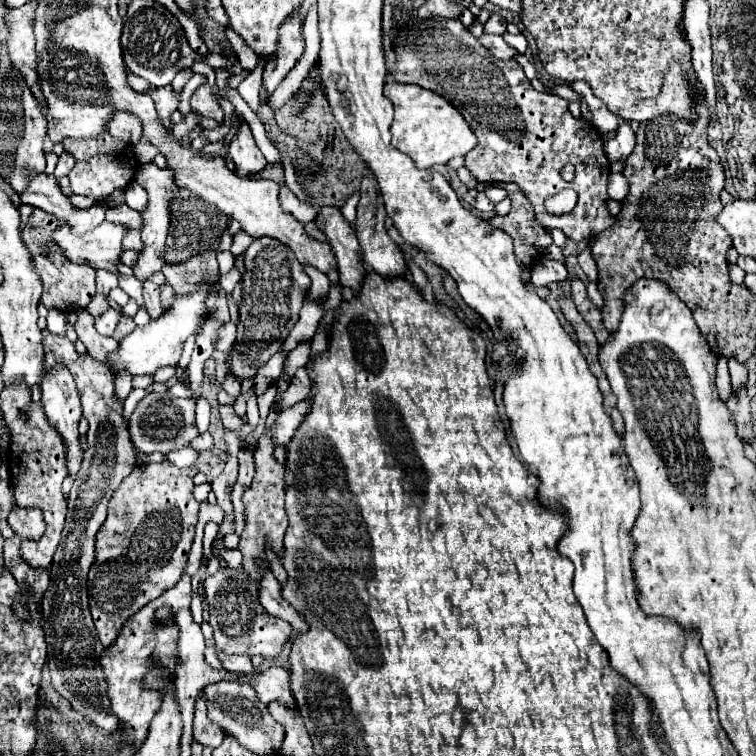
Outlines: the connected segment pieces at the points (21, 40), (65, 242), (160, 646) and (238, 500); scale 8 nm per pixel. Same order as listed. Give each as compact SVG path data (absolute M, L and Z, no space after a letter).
M36 1L26 3L26 7L8 9L6 23L10 27L10 33L8 33L6 47L8 47L10 61L24 75L36 101L42 105L42 109L46 109L46 97L42 95L40 79L36 71L36 43L34 43L34 29L32 29L34 9L36 9Z
M110 221L100 223L94 231L84 235L74 235L70 227L58 225L52 231L52 241L72 263L86 263L92 269L108 269L118 273L116 263L122 253L122 237L126 231L126 227Z
M182 577L178 581L176 587L168 589L164 595L160 595L158 599L150 601L146 607L142 607L142 611L138 611L136 615L132 615L122 631L118 633L118 639L102 651L102 659L100 659L100 667L106 675L106 683L108 683L108 697L110 697L110 713L118 719L118 723L122 723L120 727L120 749L124 745L140 745L146 735L148 735L148 727L150 721L154 717L154 713L160 707L160 695L156 691L144 691L142 689L142 679L148 675L152 661L148 659L150 653L156 655L158 663L168 663L168 671L172 671L172 675L176 673L176 641L178 641L178 627L160 627L154 621L154 611L160 605L172 605L174 611L178 611L180 607L188 607L190 605L190 577Z
M244 447L238 453L238 463L240 463L240 475L238 475L238 481L234 485L232 499L234 499L234 507L236 507L236 533L240 535L242 527L244 527L244 519L242 519L242 491L252 483L252 477L254 477L254 461L252 461L252 455Z

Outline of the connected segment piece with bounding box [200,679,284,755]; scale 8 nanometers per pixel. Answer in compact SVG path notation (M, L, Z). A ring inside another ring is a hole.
M218 681L202 689L200 695L206 695L206 705L208 705L208 719L218 723L220 729L232 737L236 737L246 749L258 753L258 755L268 755L268 753L278 753L282 747L284 739L284 727L278 727L278 723L272 719L268 713L266 705L258 701L254 695L254 689L248 685L242 685L238 681Z

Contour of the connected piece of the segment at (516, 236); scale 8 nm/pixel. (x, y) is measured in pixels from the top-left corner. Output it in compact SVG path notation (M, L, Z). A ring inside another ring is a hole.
M514 193L512 209L504 217L488 219L492 227L506 231L514 241L514 255L522 267L522 279L530 281L530 271L540 257L540 249L552 245L550 233L536 221L530 201L522 193Z

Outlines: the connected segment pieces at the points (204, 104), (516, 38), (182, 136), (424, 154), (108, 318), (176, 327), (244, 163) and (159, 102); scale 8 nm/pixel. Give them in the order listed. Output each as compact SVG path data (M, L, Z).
M202 85L196 89L196 93L192 95L192 109L196 109L198 113L202 113L204 117L210 117L214 121L218 121L220 125L224 123L224 111L218 105L218 99L212 91L210 85Z
M504 33L503 38L510 46L516 49L520 54L525 53L528 47L528 42L526 40L526 37L522 33L516 35Z
M188 113L186 119L182 119L180 123L176 123L173 126L173 134L184 148L189 147L191 144L189 133L194 129L194 125L196 125L196 117L192 113Z
M386 81L384 91L394 105L394 121L390 125L392 145L412 157L420 169L428 169L432 165L446 165L448 159L456 155L464 157L470 149L476 147L476 135L470 131L460 111L456 107L450 107L444 97L418 85L402 85L396 81Z
M110 307L106 313L102 313L100 317L94 319L94 327L96 327L96 331L98 331L100 335L110 337L110 335L114 333L114 329L116 329L118 319L120 319L120 311L114 309L114 307Z
M208 289L190 293L182 299L176 299L172 303L170 311L166 311L160 319L150 321L144 327L136 327L128 337L124 337L118 343L118 349L106 357L110 371L112 373L128 371L134 377L134 375L154 375L154 371L160 367L176 365L178 357L182 353L184 341L196 333L196 329L202 321L202 313L206 313L206 297L208 297Z
M248 123L240 125L238 137L232 141L228 155L232 157L232 161L236 165L236 175L242 175L242 177L252 179L256 173L260 173L268 165L264 155L260 153L260 149L254 143L254 137L252 137Z
M166 85L166 87L162 87L162 89L152 89L152 91L148 89L146 93L154 99L156 113L158 113L158 117L162 119L162 125L164 125L164 127L172 127L172 125L170 125L170 115L176 111L180 97L174 95L174 91L172 91L170 85Z

